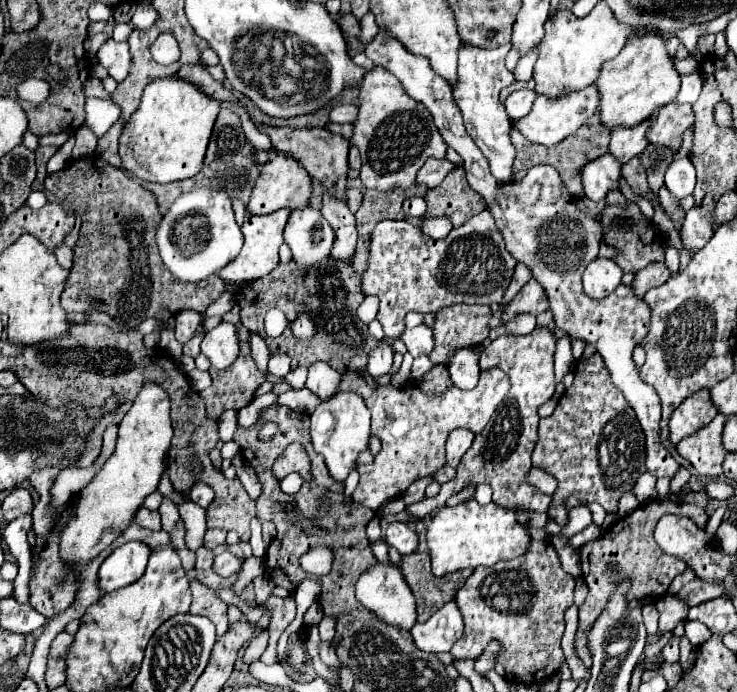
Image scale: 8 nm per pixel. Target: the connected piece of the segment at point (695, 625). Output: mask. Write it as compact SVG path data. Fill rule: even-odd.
M688 621L684 628L685 635L694 647L702 645L713 635L706 625L699 621Z

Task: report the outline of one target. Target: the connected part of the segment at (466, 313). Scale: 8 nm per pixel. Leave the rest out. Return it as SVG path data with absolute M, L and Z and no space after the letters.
M451 305L435 313L433 365L445 365L451 351L481 345L489 335L491 309L487 305Z

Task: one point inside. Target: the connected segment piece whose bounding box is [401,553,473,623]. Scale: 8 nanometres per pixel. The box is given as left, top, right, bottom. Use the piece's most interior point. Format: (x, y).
(430, 593)

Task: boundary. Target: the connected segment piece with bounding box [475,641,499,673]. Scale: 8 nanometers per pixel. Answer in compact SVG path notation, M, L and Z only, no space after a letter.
M493 641L493 643L487 647L487 651L475 661L475 669L477 669L479 673L485 673L485 671L489 671L489 669L495 667L495 651L497 651L497 649L499 649L499 643Z

